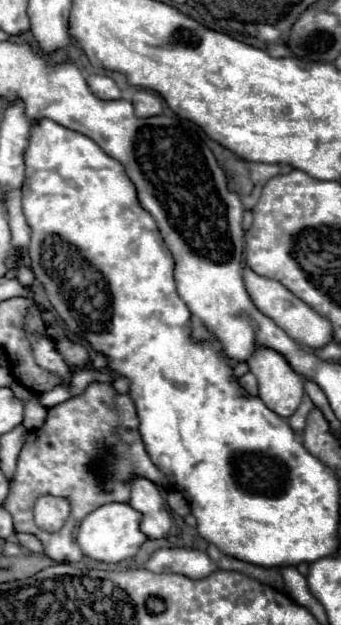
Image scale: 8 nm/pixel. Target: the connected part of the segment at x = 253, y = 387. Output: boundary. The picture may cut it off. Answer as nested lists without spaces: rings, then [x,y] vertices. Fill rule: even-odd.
[[[252,372],[244,374],[242,378],[238,378],[238,382],[242,384],[242,388],[244,388],[246,392],[250,392],[250,396],[256,396],[256,394],[258,394],[258,384],[256,384],[256,378],[254,378]]]

